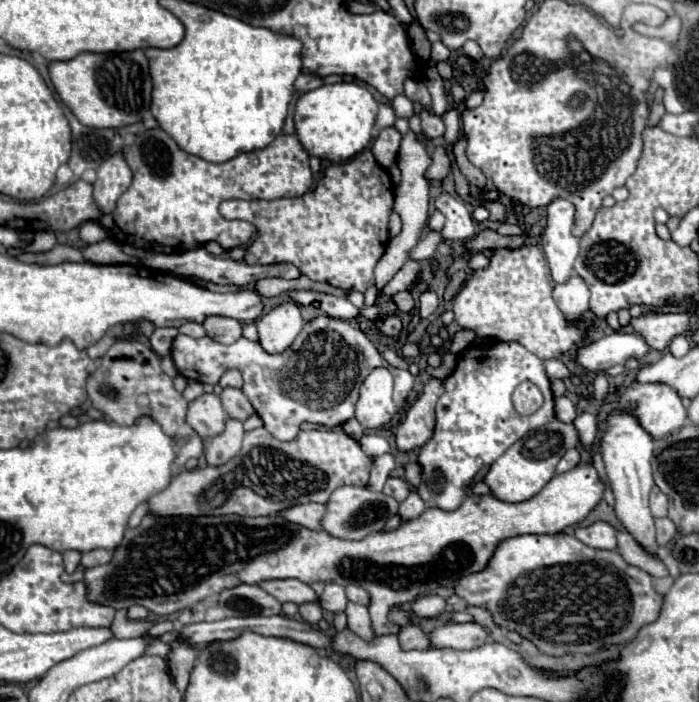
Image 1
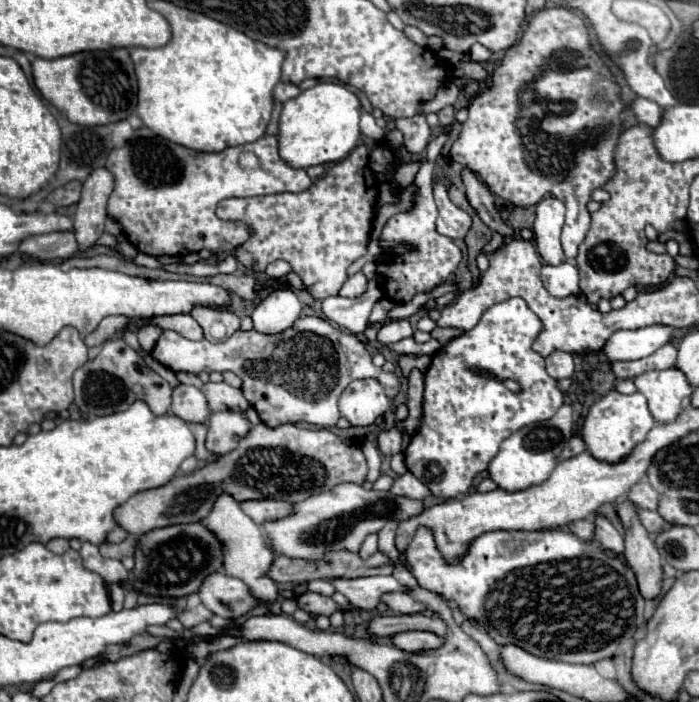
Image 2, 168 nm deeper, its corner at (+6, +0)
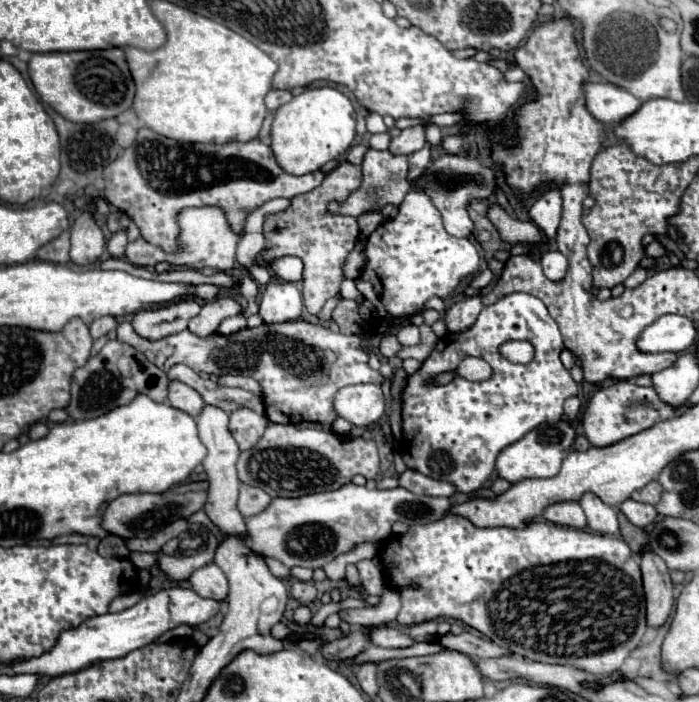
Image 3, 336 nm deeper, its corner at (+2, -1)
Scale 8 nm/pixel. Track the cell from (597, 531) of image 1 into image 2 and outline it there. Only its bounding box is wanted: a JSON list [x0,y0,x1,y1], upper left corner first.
[568,520,596,544]

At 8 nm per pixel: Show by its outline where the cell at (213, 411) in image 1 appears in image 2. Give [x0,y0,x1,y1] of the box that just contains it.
[170,384,212,424]

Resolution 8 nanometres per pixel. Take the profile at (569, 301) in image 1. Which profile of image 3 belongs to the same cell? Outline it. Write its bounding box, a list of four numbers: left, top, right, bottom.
[540,251,568,281]

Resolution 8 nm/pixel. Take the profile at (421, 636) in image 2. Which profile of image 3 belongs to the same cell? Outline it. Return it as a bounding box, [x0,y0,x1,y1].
[368,625,414,647]

